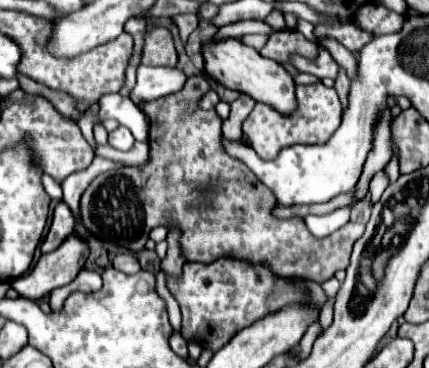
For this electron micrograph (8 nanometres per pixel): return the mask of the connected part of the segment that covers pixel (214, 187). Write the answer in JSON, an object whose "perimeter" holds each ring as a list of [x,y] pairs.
{"perimeter":[[[151,152],[151,160],[149,160],[147,164],[143,164],[143,166],[125,166],[125,168],[121,168],[121,170],[109,170],[109,172],[99,174],[99,176],[89,184],[89,188],[83,192],[83,196],[81,196],[81,218],[83,218],[85,230],[91,232],[95,238],[115,242],[115,244],[119,244],[119,246],[123,246],[123,248],[127,248],[127,250],[131,250],[131,252],[141,252],[141,250],[145,248],[145,242],[147,242],[147,238],[149,238],[149,232],[151,232],[155,226],[167,224],[169,218],[171,218],[171,220],[177,222],[179,228],[181,228],[181,248],[183,248],[183,254],[185,254],[185,258],[187,258],[189,262],[208,264],[215,262],[215,260],[221,258],[221,256],[231,254],[231,256],[241,256],[241,258],[251,260],[251,262],[267,264],[267,266],[273,268],[279,276],[301,276],[301,278],[317,280],[319,284],[325,282],[325,280],[329,280],[329,278],[333,278],[333,274],[335,274],[337,270],[345,270],[345,268],[349,266],[351,248],[353,248],[355,240],[361,238],[361,234],[365,232],[365,224],[347,222],[341,230],[337,230],[337,232],[333,232],[331,236],[327,236],[325,240],[321,240],[321,238],[313,236],[313,234],[307,230],[307,226],[305,226],[305,222],[303,222],[301,216],[295,216],[295,218],[291,218],[291,220],[275,218],[275,216],[273,216],[273,210],[275,210],[277,206],[279,206],[279,202],[277,202],[275,194],[273,194],[265,184],[261,184],[261,182],[257,180],[257,176],[255,176],[241,160],[229,156],[227,152],[207,152],[207,156],[183,156],[183,168],[179,168],[179,160],[167,160],[167,156],[159,156],[159,152]]]}

